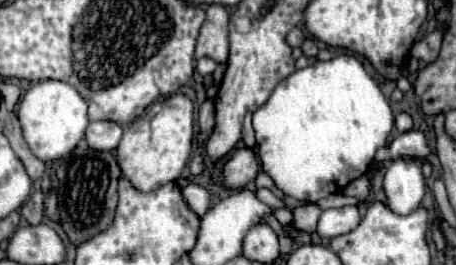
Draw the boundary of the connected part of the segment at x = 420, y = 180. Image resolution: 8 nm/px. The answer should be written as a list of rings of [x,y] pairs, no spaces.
[[[398,158],[392,160],[384,174],[386,206],[396,214],[410,214],[420,206],[426,192],[426,180],[416,160]]]

